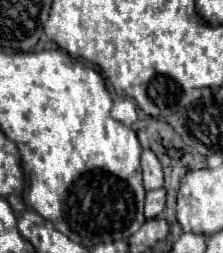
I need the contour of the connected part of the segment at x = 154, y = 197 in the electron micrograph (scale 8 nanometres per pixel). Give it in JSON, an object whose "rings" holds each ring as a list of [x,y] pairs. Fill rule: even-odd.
{"rings":[[[165,188],[147,192],[147,200],[145,200],[145,218],[151,220],[157,214],[161,214],[161,210],[165,208]]]}

